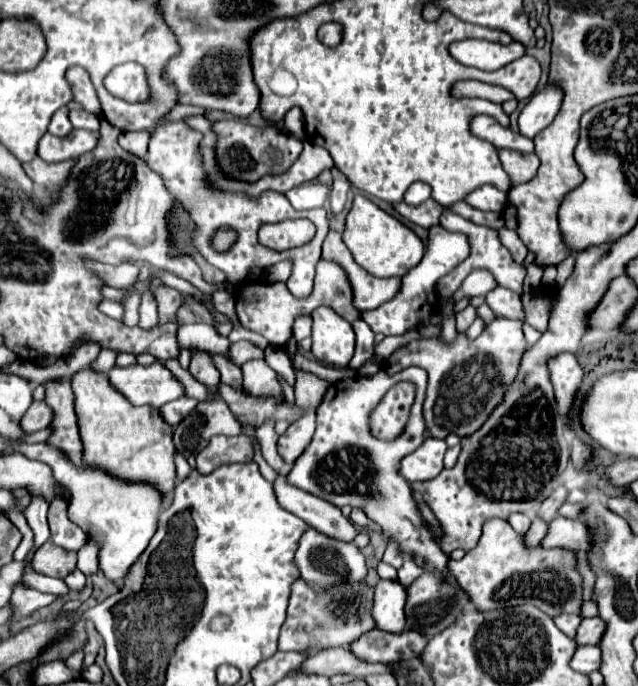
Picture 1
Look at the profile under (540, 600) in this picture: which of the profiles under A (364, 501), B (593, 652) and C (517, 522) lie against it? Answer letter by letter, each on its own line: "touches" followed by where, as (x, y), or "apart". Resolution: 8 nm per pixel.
A: touches (447, 571)
B: apart
C: touches (513, 529)

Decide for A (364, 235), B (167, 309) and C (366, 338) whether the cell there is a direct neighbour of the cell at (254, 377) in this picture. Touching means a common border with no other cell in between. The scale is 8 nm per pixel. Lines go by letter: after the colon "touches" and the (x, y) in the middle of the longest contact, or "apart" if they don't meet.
A: apart
B: apart
C: apart

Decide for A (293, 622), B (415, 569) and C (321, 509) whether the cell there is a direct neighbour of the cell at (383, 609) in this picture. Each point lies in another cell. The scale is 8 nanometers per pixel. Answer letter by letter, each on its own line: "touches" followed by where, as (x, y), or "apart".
A: touches (371, 608)
B: touches (401, 583)
C: apart

